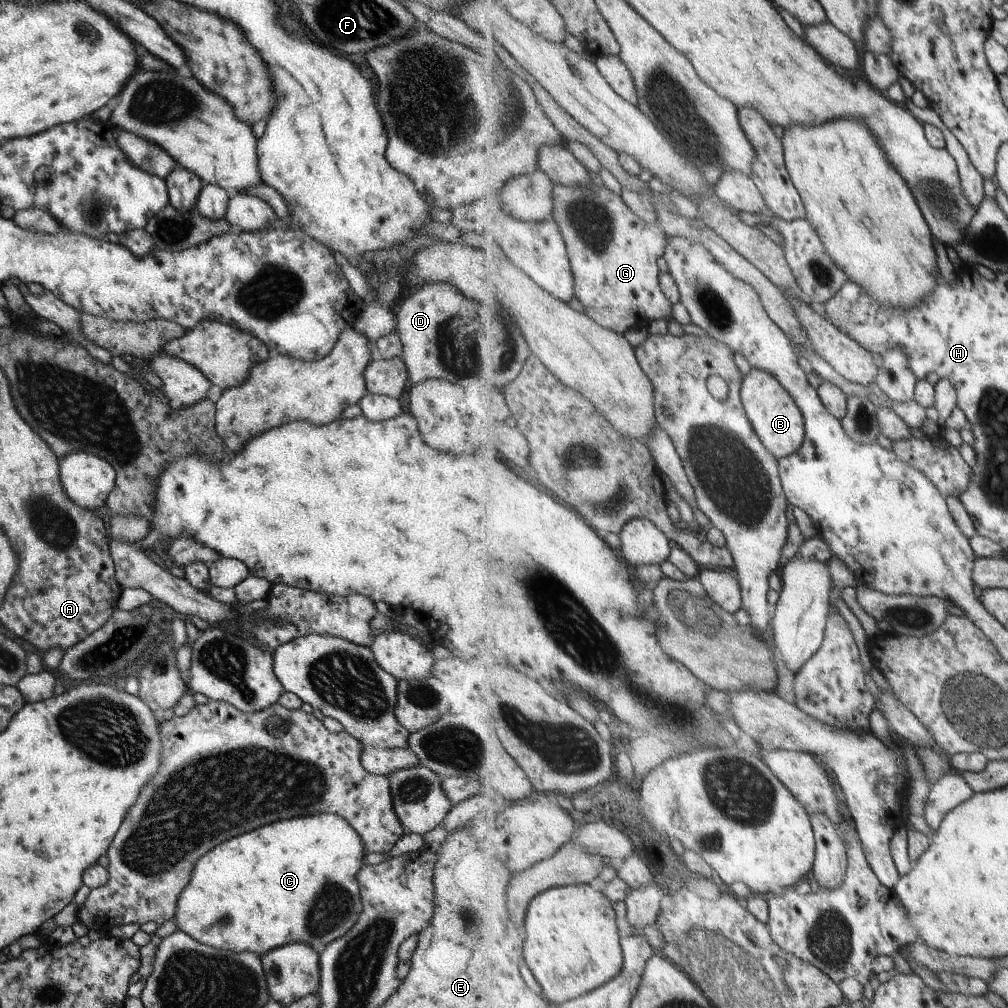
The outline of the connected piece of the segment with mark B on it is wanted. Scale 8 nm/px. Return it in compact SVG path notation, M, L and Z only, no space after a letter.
M752 366L743 378L742 402L751 424L754 425L755 433L778 460L798 452L803 447L806 440L805 416L791 392L779 382L773 372Z

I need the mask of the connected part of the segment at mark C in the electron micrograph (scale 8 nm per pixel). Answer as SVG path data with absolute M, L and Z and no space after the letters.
M313 814L313 816L301 816L301 818L291 818L291 820L279 820L267 826L261 826L257 830L245 832L237 838L231 838L213 850L209 850L205 856L201 856L191 872L191 877L183 891L177 896L175 902L175 912L173 912L173 922L176 924L177 931L181 931L195 941L219 950L231 950L235 954L239 952L251 952L259 958L267 952L284 946L288 943L301 943L311 946L314 950L321 950L321 946L330 944L333 940L340 938L349 931L355 924L359 912L361 912L361 902L359 902L359 890L355 882L355 876L359 868L363 865L363 842L359 840L357 832L337 814Z

